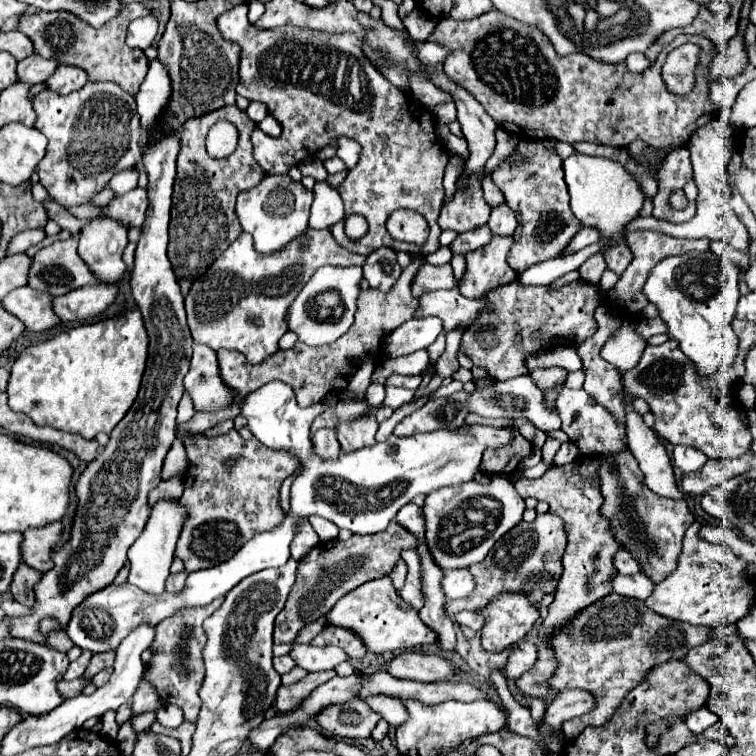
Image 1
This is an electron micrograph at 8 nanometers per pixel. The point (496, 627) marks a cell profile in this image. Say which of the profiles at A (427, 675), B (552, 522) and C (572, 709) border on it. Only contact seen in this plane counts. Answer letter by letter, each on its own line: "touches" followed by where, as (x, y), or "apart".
A: apart
B: touches (498, 594)
C: apart

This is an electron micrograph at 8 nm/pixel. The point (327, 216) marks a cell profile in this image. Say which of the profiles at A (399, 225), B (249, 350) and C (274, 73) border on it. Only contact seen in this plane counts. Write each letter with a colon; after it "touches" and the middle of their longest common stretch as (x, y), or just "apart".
A: apart
B: touches (317, 228)
C: touches (341, 201)

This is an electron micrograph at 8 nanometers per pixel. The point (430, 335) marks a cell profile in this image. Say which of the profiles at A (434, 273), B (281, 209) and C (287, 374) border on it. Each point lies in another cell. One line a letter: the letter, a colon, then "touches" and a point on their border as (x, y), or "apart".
A: apart
B: apart
C: touches (389, 332)

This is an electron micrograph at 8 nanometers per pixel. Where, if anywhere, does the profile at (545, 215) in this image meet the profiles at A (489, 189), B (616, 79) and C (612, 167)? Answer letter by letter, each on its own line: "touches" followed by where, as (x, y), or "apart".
A: touches (498, 188)
B: touches (529, 138)
C: touches (569, 195)

